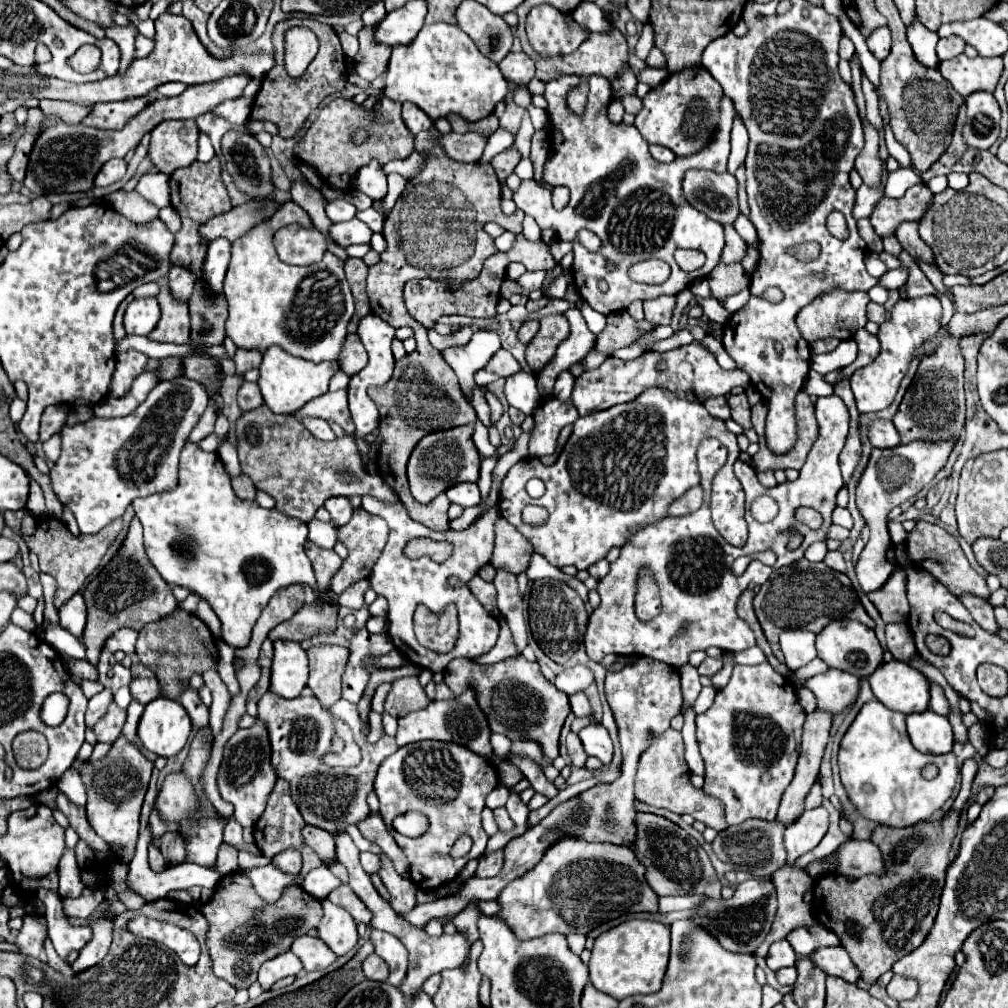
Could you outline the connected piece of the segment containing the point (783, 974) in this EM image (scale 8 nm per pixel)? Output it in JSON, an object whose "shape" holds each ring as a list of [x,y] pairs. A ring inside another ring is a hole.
{"shape":[[[785,967],[785,969],[777,971],[777,981],[781,985],[793,985],[795,979],[797,979],[797,969],[795,967]]]}

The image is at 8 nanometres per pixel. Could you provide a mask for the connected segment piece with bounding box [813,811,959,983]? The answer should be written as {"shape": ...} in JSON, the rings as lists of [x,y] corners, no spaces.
{"shape":[[[953,811],[941,821],[921,821],[905,829],[877,827],[873,843],[883,853],[887,875],[865,875],[849,881],[843,875],[829,873],[815,879],[813,915],[817,923],[829,927],[841,939],[863,981],[875,983],[893,963],[925,941],[935,923],[937,901],[945,885],[945,869],[957,827],[959,817]]]}

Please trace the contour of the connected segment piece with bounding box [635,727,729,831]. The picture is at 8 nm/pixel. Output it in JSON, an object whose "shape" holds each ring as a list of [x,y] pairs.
{"shape":[[[667,729],[659,735],[653,735],[651,745],[641,753],[639,767],[635,775],[635,797],[647,805],[663,807],[673,813],[689,813],[697,821],[703,821],[707,827],[713,827],[715,831],[727,829],[727,821],[723,817],[723,803],[711,795],[707,795],[703,789],[697,789],[691,785],[691,773],[683,757],[683,739],[681,733],[675,729]]]}

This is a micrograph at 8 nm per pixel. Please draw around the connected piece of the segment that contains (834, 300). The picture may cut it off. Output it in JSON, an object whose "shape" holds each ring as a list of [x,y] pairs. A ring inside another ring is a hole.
{"shape":[[[835,289],[833,292],[819,295],[817,299],[813,299],[809,305],[805,305],[799,315],[797,315],[797,327],[801,331],[801,335],[813,343],[819,339],[827,339],[827,337],[835,337],[835,339],[851,339],[855,335],[857,329],[865,327],[867,323],[867,303],[869,303],[869,295],[866,292],[855,291],[847,292],[841,289]]]}

